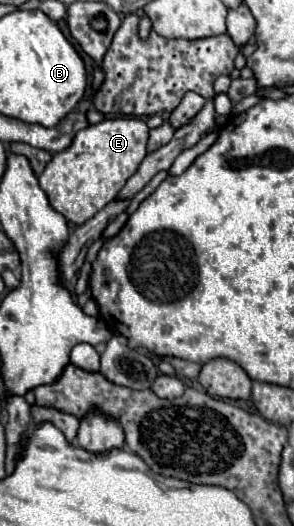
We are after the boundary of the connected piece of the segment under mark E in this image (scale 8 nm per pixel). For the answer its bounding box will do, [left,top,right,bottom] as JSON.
[39,118,149,226]

